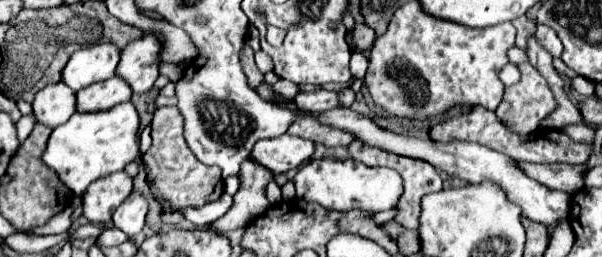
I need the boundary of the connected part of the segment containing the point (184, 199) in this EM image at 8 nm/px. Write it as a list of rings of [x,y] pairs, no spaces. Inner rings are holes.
[[[176,106],[156,108],[154,118],[152,118],[152,146],[142,156],[144,166],[150,168],[148,188],[160,206],[168,204],[172,208],[184,208],[184,206],[200,208],[208,202],[218,200],[224,194],[222,170],[218,166],[202,164],[194,156],[194,152],[190,152],[182,132],[184,132],[182,116]]]

